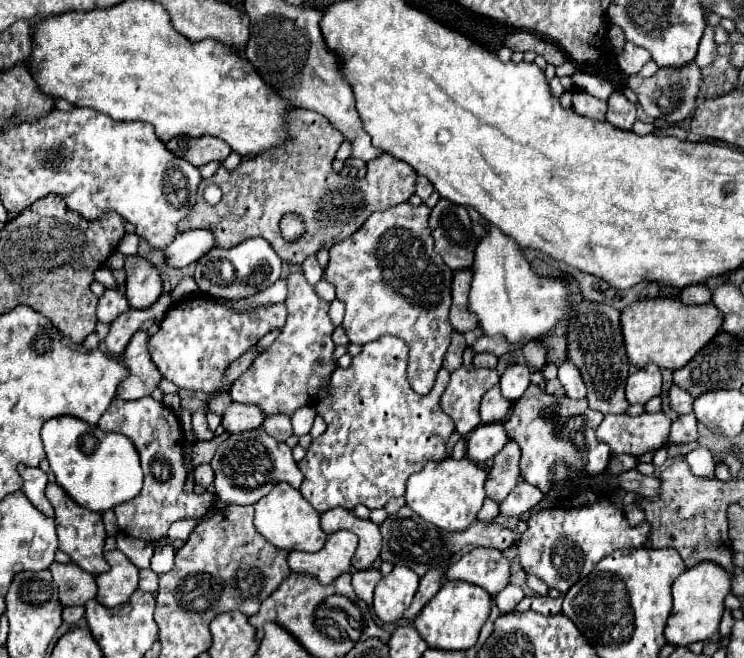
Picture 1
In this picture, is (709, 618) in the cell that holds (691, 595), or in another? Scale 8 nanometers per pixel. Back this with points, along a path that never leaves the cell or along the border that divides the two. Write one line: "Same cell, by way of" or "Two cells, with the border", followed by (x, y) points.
Same cell, by way of (701, 605)

